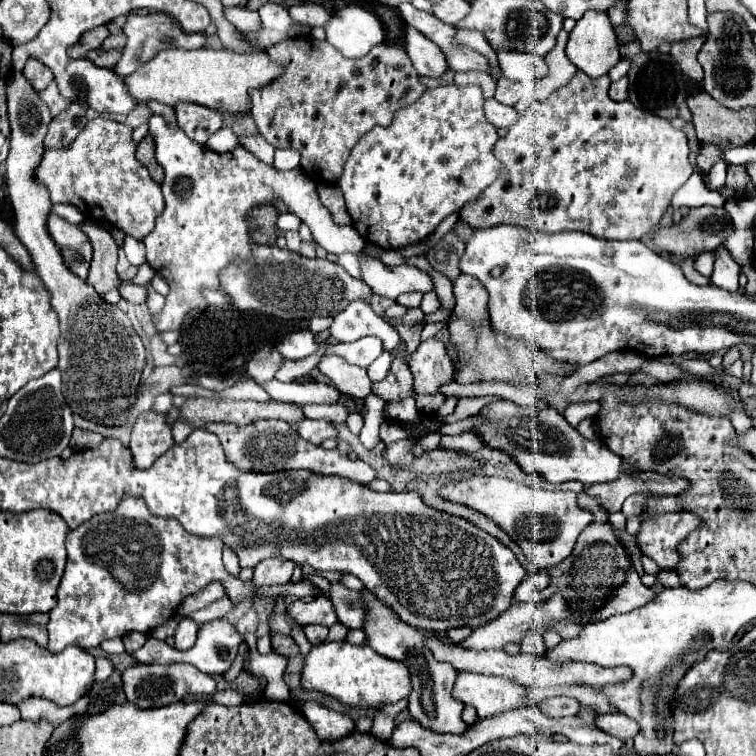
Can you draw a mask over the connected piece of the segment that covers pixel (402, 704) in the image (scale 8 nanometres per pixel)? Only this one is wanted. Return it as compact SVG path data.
M403 699L403 701L399 701L399 703L395 703L395 705L385 705L383 709L379 709L377 715L375 715L371 733L373 733L377 739L387 741L387 737L391 737L391 731L393 731L393 727L395 727L395 723L393 723L395 715L401 713L401 711L405 711L405 709L407 709L407 703L409 703L409 701Z

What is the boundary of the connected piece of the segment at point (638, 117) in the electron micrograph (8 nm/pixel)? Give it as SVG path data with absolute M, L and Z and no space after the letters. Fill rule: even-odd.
M577 71L575 77L567 85L559 87L557 91L549 91L547 85L543 83L543 79L545 77L529 77L527 81L515 81L521 87L521 99L515 105L507 105L507 107L513 107L517 111L515 108L517 105L521 111L517 111L517 121L513 125L509 125L509 127L496 127L508 129L507 135L505 137L499 137L499 141L493 147L493 153L503 163L501 177L497 177L495 183L491 187L487 187L473 203L465 205L459 211L459 217L463 221L467 221L473 229L483 229L483 227L493 227L493 225L501 225L501 223L511 223L511 225L523 225L523 227L527 227L531 231L545 231L545 233L555 233L555 231L583 231L583 233L589 233L589 235L599 237L599 239L641 239L641 237L653 235L655 229L661 223L661 217L665 215L665 211L671 205L673 193L679 187L683 187L687 183L687 179L693 175L693 165L689 161L687 135L681 129L675 129L669 119L661 119L661 117L653 115L653 113L647 113L645 109L639 109L631 101L621 101L621 103L613 101L609 97L609 93L607 93L609 91L609 83L611 83L609 75L591 79L583 71Z

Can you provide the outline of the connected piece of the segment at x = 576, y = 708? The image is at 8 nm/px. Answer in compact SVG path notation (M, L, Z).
M551 697L543 701L543 713L551 717L565 717L565 715L577 715L581 711L581 703L573 697Z

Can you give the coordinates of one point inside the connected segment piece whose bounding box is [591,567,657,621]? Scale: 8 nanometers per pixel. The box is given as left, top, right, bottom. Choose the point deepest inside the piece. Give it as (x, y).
(632, 594)

